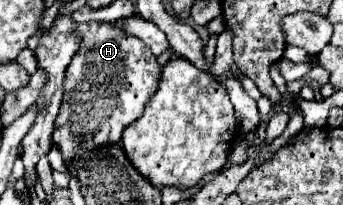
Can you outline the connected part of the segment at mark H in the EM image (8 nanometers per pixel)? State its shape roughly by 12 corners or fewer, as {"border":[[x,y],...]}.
{"border":[[78,24],[52,146],[72,160],[118,144],[158,88],[152,50]]}

